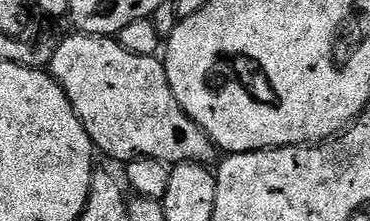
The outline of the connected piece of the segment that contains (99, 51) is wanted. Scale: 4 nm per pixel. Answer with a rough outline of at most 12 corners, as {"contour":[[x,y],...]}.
{"contour":[[60,38],[49,74],[96,152],[216,162],[162,58]]}

